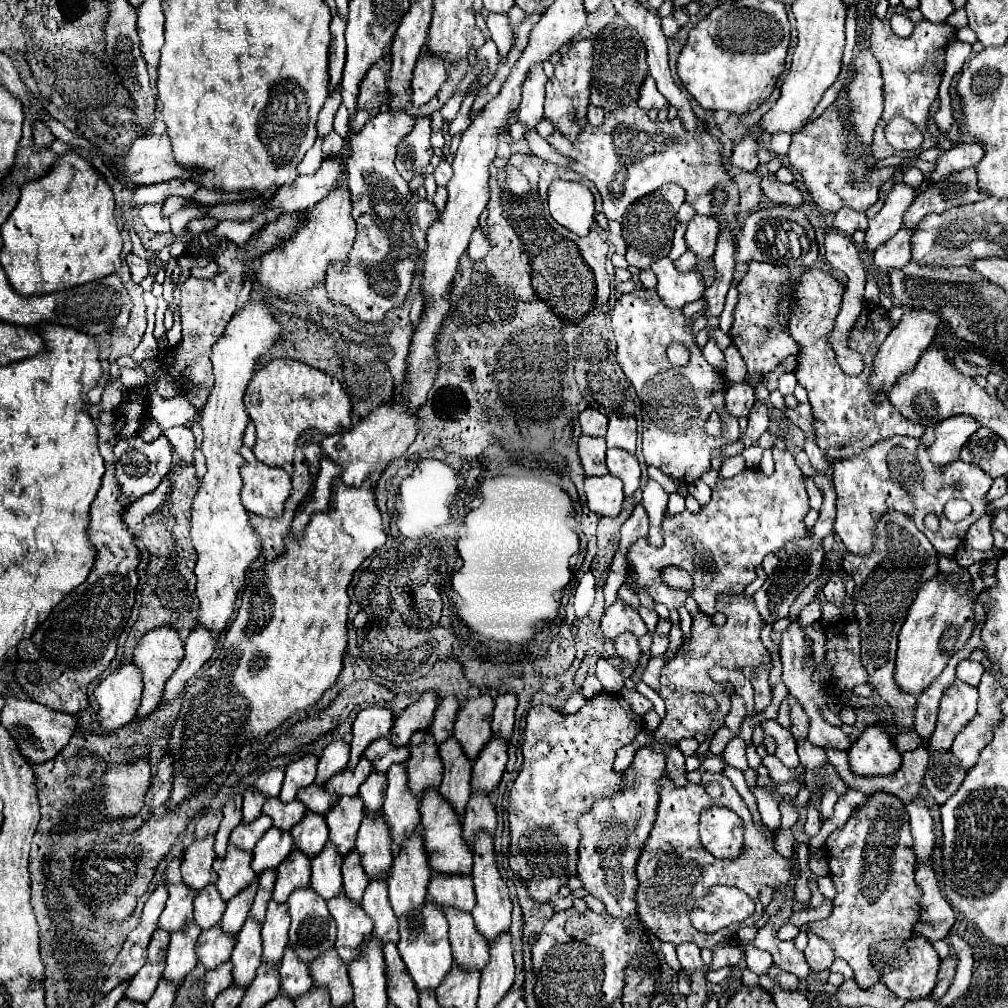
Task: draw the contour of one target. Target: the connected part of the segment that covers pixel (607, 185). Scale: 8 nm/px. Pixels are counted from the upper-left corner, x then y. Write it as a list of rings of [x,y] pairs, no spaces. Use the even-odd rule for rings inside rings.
[[[637,103],[621,105],[615,111],[605,113],[601,127],[585,125],[575,141],[569,141],[563,133],[553,131],[547,137],[547,143],[561,155],[571,157],[571,169],[589,181],[595,183],[597,191],[603,197],[603,213],[609,221],[621,221],[625,209],[635,203],[639,197],[659,189],[665,183],[677,183],[687,193],[687,203],[699,215],[713,215],[737,243],[739,221],[737,221],[737,203],[739,189],[733,181],[733,175],[723,163],[721,141],[709,131],[701,129],[697,135],[685,131],[679,117],[665,121],[651,121],[647,111]],[[715,191],[723,191],[723,201],[715,201]]]

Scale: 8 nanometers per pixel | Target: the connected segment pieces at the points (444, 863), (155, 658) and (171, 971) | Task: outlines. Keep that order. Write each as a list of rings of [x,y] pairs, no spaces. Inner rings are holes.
[[[427,789],[421,797],[421,823],[423,823],[423,841],[429,855],[429,865],[439,873],[471,873],[473,867],[473,851],[469,843],[463,839],[463,823],[455,809],[441,799],[439,789]]]
[[[155,627],[155,629],[151,629],[149,633],[143,635],[143,639],[139,641],[139,645],[135,649],[135,657],[133,657],[133,663],[141,669],[143,683],[145,683],[141,707],[139,707],[139,713],[137,713],[139,717],[149,715],[157,707],[157,703],[161,701],[161,691],[165,687],[165,681],[173,675],[173,671],[179,667],[183,657],[185,657],[185,643],[179,639],[175,629],[171,629],[171,627]]]
[[[191,921],[185,923],[183,929],[171,933],[171,943],[167,951],[167,967],[163,977],[167,977],[173,983],[181,983],[185,975],[195,967],[197,963],[197,937],[201,933],[201,927]]]

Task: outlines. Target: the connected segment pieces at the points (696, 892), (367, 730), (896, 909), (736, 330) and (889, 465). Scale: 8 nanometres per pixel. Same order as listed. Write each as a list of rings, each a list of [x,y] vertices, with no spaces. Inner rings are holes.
[[[701,773],[701,783],[685,783],[683,787],[677,787],[669,777],[663,777],[659,783],[659,807],[657,807],[657,821],[651,829],[651,835],[645,843],[645,849],[641,851],[641,857],[637,861],[637,903],[639,903],[639,917],[643,927],[655,935],[661,941],[669,941],[673,945],[681,943],[695,943],[701,949],[721,943],[721,939],[735,935],[735,931],[743,926],[742,923],[735,923],[727,929],[721,929],[717,933],[699,933],[691,921],[689,921],[689,909],[693,907],[695,899],[703,897],[705,891],[711,885],[731,885],[741,891],[745,891],[757,905],[755,913],[747,918],[745,926],[755,925],[755,921],[763,913],[763,905],[759,903],[759,893],[763,887],[779,889],[781,883],[787,885],[791,877],[791,859],[785,859],[775,849],[775,839],[771,835],[763,833],[763,827],[759,827],[741,795],[735,791],[733,783],[723,773]],[[717,781],[723,787],[723,795],[719,799],[711,799],[705,793],[705,785]],[[709,807],[729,807],[733,809],[743,821],[745,821],[745,841],[749,849],[739,855],[737,859],[717,859],[713,857],[699,839],[699,815],[701,811]]]
[[[371,705],[365,707],[357,713],[353,721],[353,739],[351,739],[351,759],[349,759],[349,769],[357,765],[359,757],[363,751],[369,747],[379,737],[387,737],[395,721],[395,713],[387,707],[381,705]]]
[[[883,791],[869,795],[847,819],[845,827],[829,835],[827,849],[829,875],[837,887],[837,897],[833,899],[831,917],[809,923],[809,931],[829,941],[835,957],[843,957],[851,965],[859,987],[867,989],[879,981],[869,961],[871,947],[881,939],[905,941],[919,917],[921,889],[913,879],[915,851],[903,801]]]
[[[759,261],[749,263],[747,275],[739,283],[735,321],[733,321],[729,337],[733,345],[741,351],[747,365],[753,365],[753,353],[755,353],[755,363],[761,359],[759,367],[763,367],[763,375],[775,369],[787,355],[799,353],[797,343],[793,343],[793,339],[789,339],[789,333],[785,331],[787,319],[781,305],[783,287],[789,287],[789,285],[791,285],[791,275],[787,269],[779,269],[769,263],[759,263]]]
[[[891,437],[891,439],[885,439],[881,443],[875,443],[871,445],[869,449],[861,451],[859,455],[851,457],[851,459],[837,459],[833,461],[833,483],[835,483],[835,489],[837,489],[837,519],[835,519],[835,533],[839,535],[839,539],[843,541],[843,545],[847,547],[847,551],[851,553],[869,553],[869,547],[871,547],[871,537],[873,537],[873,527],[877,525],[877,519],[889,511],[889,509],[897,509],[897,511],[903,511],[905,515],[913,517],[915,519],[915,525],[917,529],[927,535],[927,539],[933,543],[933,547],[947,555],[947,557],[953,557],[955,555],[955,549],[963,543],[965,539],[965,533],[969,529],[969,525],[973,525],[983,513],[985,513],[985,493],[989,491],[993,479],[979,467],[973,467],[969,463],[963,463],[963,461],[953,461],[945,467],[933,467],[927,459],[927,447],[919,441],[919,439],[913,439],[913,437]],[[951,499],[965,499],[971,503],[973,511],[967,519],[959,521],[959,523],[951,523],[945,515],[943,515],[943,507],[947,501]],[[925,515],[937,515],[939,517],[939,529],[937,531],[929,531],[923,523]]]

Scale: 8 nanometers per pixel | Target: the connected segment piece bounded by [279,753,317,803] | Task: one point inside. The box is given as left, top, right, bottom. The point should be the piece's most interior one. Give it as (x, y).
(299, 773)

